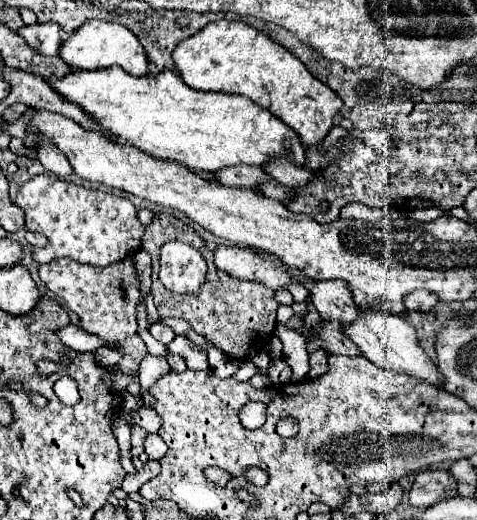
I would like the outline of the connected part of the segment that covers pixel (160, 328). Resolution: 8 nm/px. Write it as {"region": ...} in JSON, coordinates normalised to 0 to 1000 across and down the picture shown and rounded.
{"region":[[[327,617],[327,621],[314,625],[314,644],[319,644],[327,656],[344,660],[344,663],[352,663],[352,660],[369,648],[365,637],[361,637],[348,621],[340,621],[340,617]]]}

